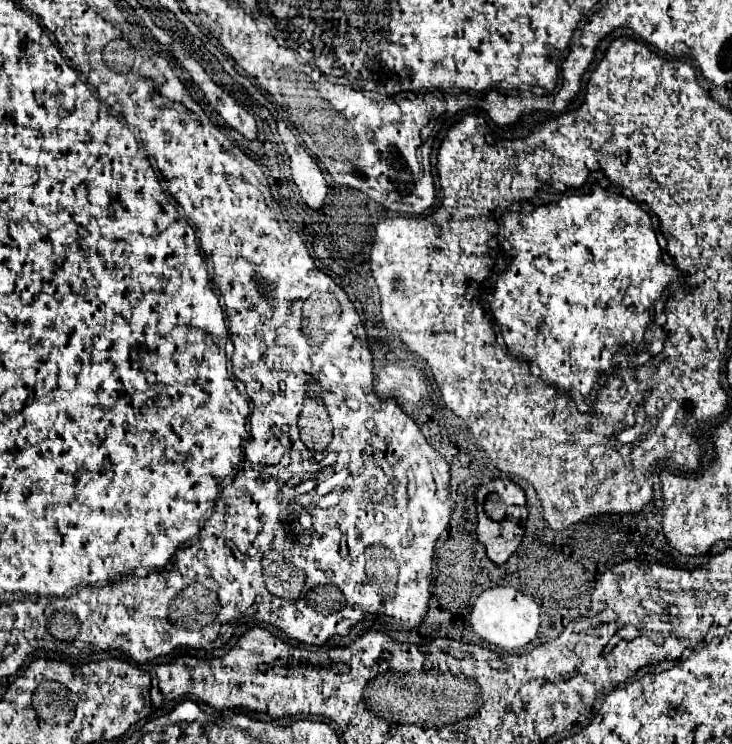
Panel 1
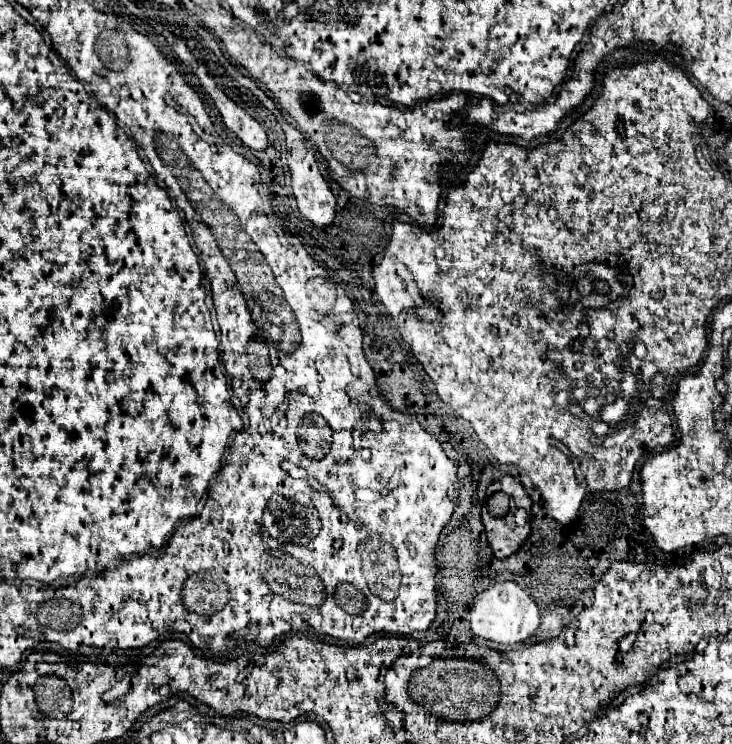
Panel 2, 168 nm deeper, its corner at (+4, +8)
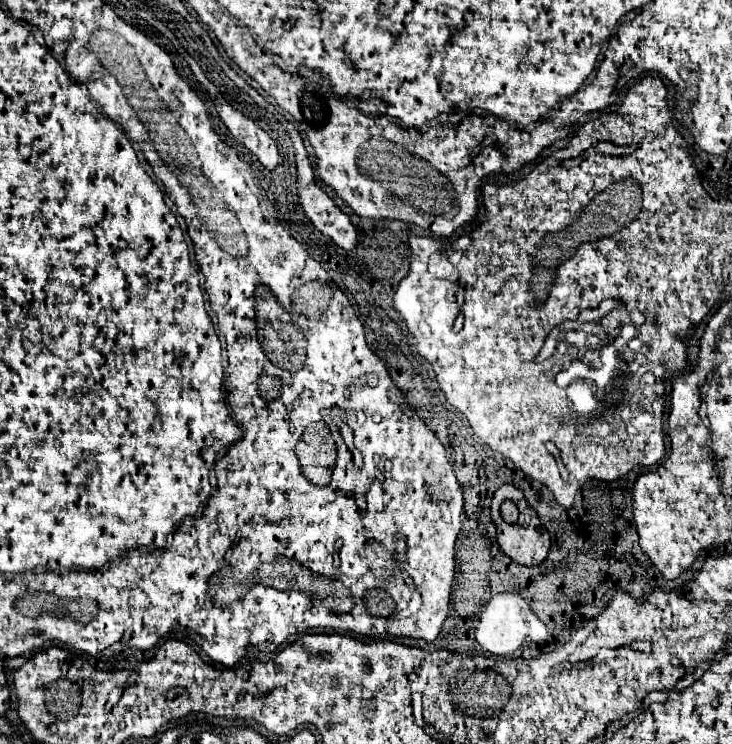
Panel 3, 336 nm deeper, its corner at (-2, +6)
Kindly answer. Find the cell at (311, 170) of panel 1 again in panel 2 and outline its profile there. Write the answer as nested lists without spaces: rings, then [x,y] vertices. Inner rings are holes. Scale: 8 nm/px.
[[[286,119],[284,121],[274,121],[272,125],[266,125],[264,127],[268,137],[270,137],[270,145],[276,153],[274,153],[274,159],[272,159],[272,167],[274,163],[282,163],[286,161],[288,165],[288,173],[290,173],[290,183],[292,183],[292,193],[296,197],[296,203],[298,203],[298,209],[300,213],[312,221],[314,225],[330,225],[332,219],[334,219],[334,205],[336,205],[336,199],[332,195],[332,189],[328,185],[328,181],[322,177],[320,169],[318,169],[318,163],[316,163],[316,155],[314,155],[314,149],[312,145],[308,143],[308,139],[296,129],[292,127]]]

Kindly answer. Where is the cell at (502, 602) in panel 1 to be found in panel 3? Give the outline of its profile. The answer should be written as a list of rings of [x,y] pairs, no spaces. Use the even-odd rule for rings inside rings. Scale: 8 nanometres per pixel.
[[[498,593],[486,605],[480,616],[480,625],[476,629],[478,645],[494,657],[512,655],[524,643],[544,643],[548,637],[546,625],[532,613],[528,603],[520,593]]]

